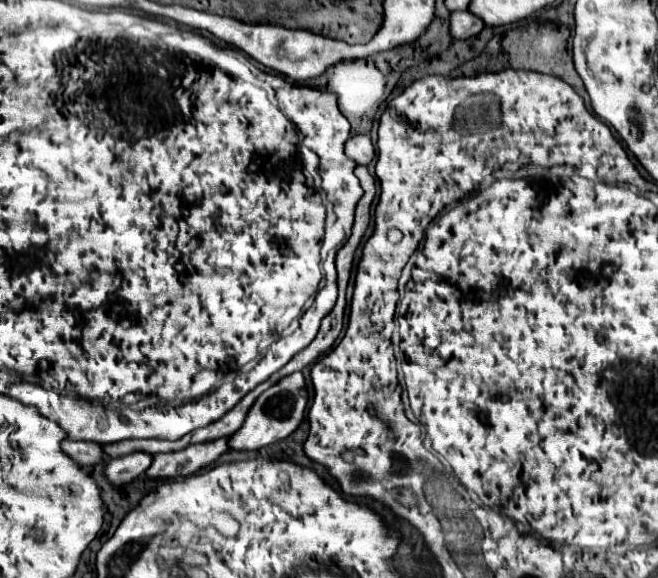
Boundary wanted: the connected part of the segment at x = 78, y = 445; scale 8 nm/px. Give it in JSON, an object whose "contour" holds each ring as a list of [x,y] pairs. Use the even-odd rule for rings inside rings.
{"contour":[[[64,440],[62,442],[62,452],[66,452],[76,464],[80,466],[94,466],[100,460],[104,460],[102,446],[96,442],[82,442],[82,440]]]}

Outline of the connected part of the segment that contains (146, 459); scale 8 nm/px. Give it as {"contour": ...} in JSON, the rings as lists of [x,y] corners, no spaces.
{"contour":[[[134,452],[122,458],[112,458],[104,468],[104,476],[110,484],[122,486],[122,484],[136,480],[140,474],[144,474],[150,462],[152,462],[152,456],[144,452]]]}

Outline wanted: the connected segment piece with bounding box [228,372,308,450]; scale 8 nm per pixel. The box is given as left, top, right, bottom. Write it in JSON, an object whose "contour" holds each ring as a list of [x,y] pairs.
{"contour":[[[302,372],[284,376],[278,384],[274,384],[272,388],[268,388],[266,392],[262,392],[256,398],[256,402],[250,406],[250,410],[246,414],[242,428],[228,438],[228,446],[232,450],[260,450],[268,444],[284,440],[300,426],[300,422],[304,418],[306,404],[308,404],[308,390],[306,390]]]}

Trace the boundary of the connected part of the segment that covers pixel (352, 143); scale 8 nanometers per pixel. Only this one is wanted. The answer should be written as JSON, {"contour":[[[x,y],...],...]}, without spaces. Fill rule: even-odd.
{"contour":[[[350,136],[344,144],[344,152],[350,160],[356,164],[370,164],[374,158],[374,146],[370,142],[370,136]]]}

